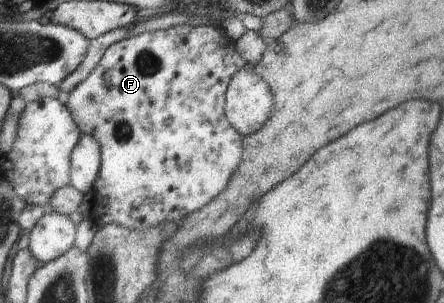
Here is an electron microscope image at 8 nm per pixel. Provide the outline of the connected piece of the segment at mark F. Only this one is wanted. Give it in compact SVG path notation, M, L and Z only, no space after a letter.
M218 24L197 27L175 26L165 31L150 31L140 35L128 36L106 49L99 65L79 85L76 85L64 101L72 120L78 125L82 134L90 135L101 148L101 167L95 182L94 201L89 217L100 229L104 225L116 224L124 228L140 228L158 226L162 221L180 221L184 215L202 209L208 201L212 201L220 191L226 189L230 175L236 171L242 157L242 137L234 131L225 117L225 92L232 77L244 68L247 62L237 51L236 42L227 36L226 29Z

